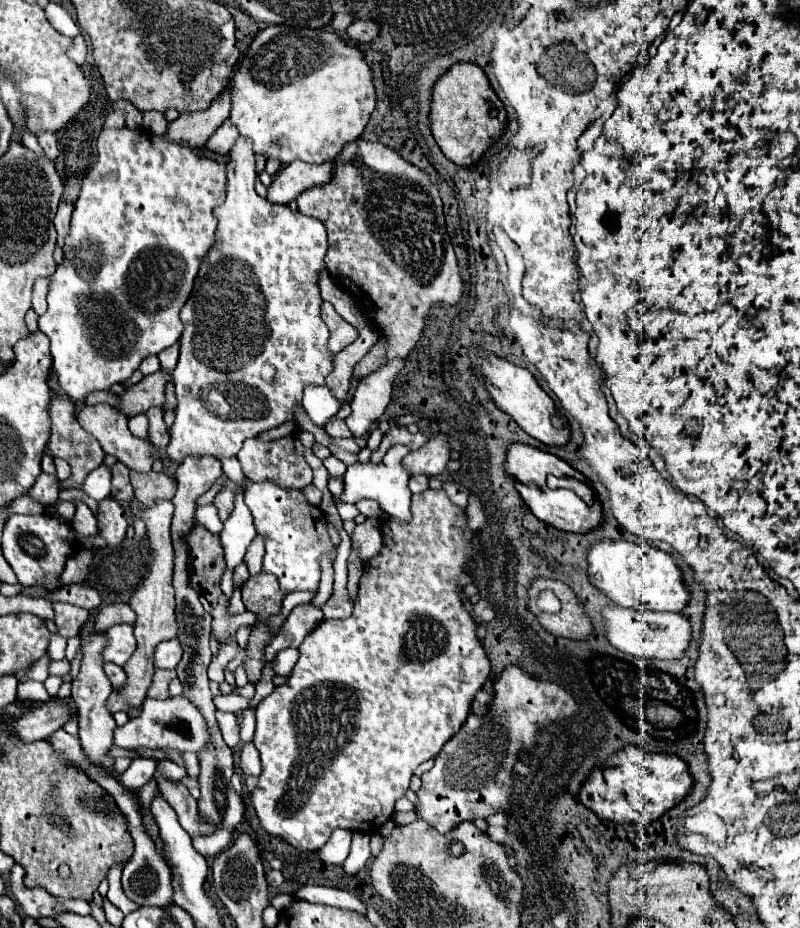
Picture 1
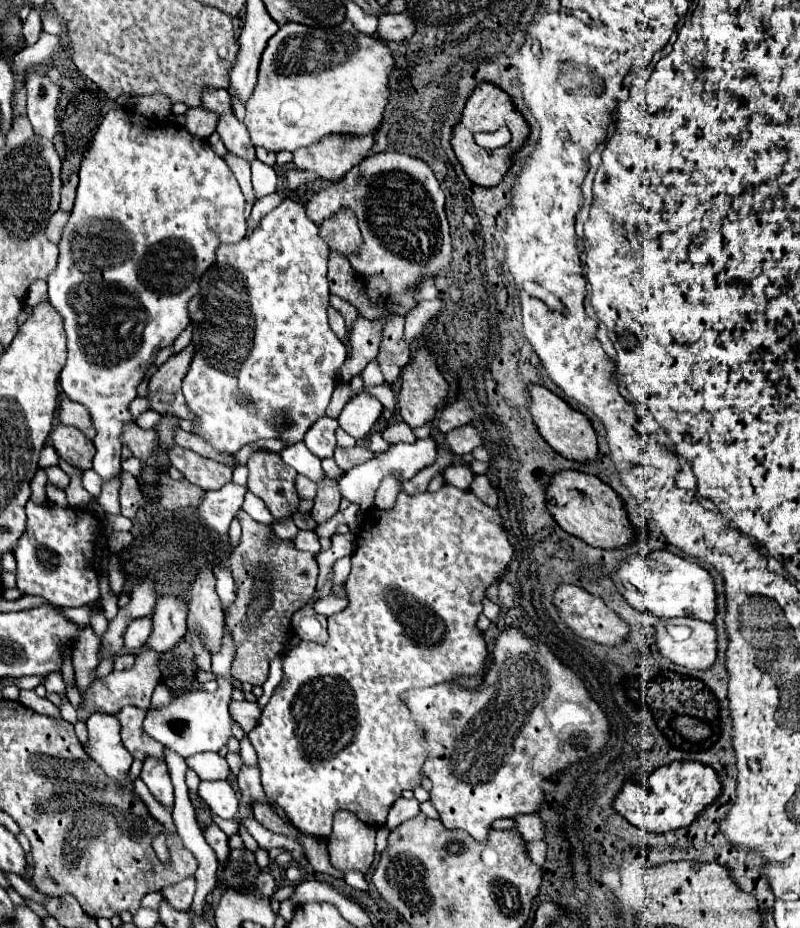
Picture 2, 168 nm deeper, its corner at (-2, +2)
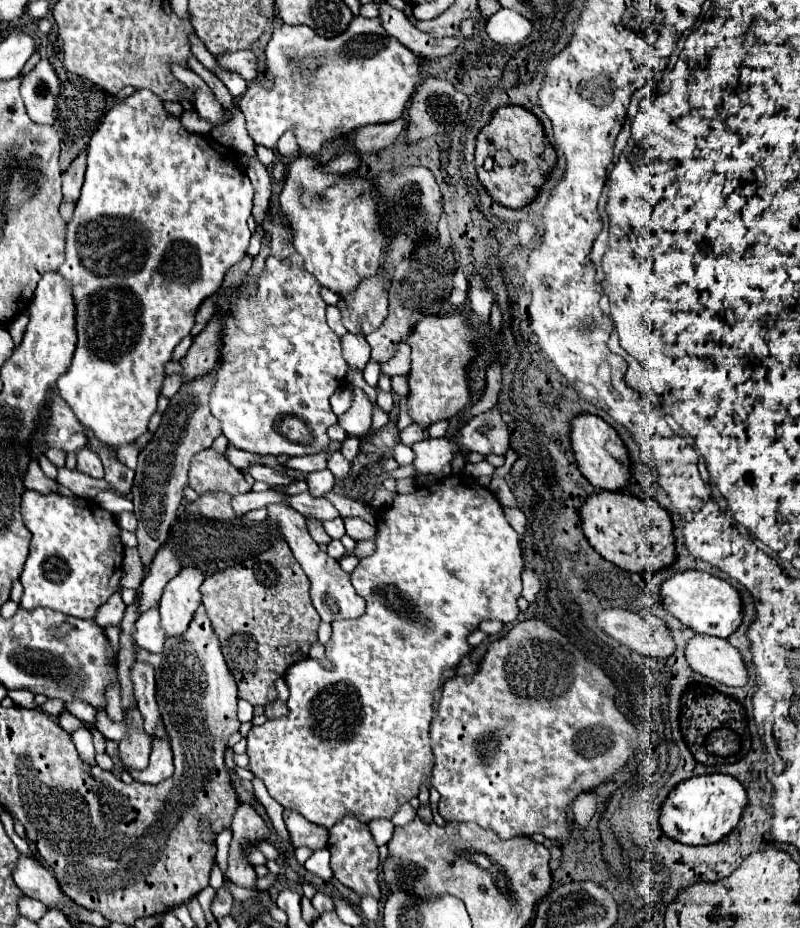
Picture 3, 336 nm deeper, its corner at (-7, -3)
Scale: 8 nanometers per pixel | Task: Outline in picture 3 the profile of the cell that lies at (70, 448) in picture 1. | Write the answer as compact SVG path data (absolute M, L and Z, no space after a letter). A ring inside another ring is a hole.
M82 448L78 452L78 470L92 478L104 478L104 468L102 462L98 460L98 454L88 448Z

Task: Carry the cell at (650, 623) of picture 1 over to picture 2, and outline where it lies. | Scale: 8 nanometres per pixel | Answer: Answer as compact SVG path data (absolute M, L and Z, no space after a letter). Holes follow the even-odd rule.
M677 617L675 625L685 625L691 629L691 635L685 641L673 641L673 637L665 629L665 621L657 623L655 629L655 649L671 659L677 665L689 669L707 669L713 665L717 657L717 643L715 643L715 627L711 623L693 619L693 617Z

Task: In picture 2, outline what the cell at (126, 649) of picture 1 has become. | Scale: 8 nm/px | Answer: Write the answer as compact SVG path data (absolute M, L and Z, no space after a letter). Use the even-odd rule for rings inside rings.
M139 617L139 619L131 621L125 631L125 647L127 649L141 649L151 635L151 627L153 627L153 623L149 617Z

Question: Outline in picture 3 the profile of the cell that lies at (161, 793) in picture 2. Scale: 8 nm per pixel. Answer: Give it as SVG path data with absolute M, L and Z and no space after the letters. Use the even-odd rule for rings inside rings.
M154 738L148 766L144 770L140 770L140 772L134 770L134 768L126 768L126 772L130 772L130 776L134 780L146 782L146 784L158 784L158 782L170 778L172 772L174 772L170 742L166 738Z

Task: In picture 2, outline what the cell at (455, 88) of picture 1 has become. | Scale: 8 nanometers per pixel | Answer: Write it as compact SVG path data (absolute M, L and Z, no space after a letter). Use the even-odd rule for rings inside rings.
M479 83L471 95L467 97L467 103L461 111L461 119L459 123L453 127L453 135L451 135L451 147L465 171L465 175L475 183L475 185L481 185L481 187L495 187L503 173L509 169L511 165L511 155L523 145L523 141L527 139L529 135L529 127L525 123L525 119L521 117L521 113L515 109L515 105L511 103L511 97L499 89L497 85L493 83ZM507 125L509 131L511 131L511 141L501 147L501 149L483 149L475 143L475 133L489 133L489 131L497 131L499 127Z

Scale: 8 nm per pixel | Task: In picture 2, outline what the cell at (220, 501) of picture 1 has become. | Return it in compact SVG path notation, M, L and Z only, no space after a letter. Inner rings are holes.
M243 509L237 511L237 519L243 527L243 537L229 557L237 587L237 599L233 607L229 607L229 627L233 627L233 637L237 639L237 659L233 659L231 671L241 683L263 685L269 675L271 659L277 657L279 651L283 651L283 643L295 635L291 615L311 599L319 567L313 553L297 551L291 541L279 541L267 525L257 523Z

